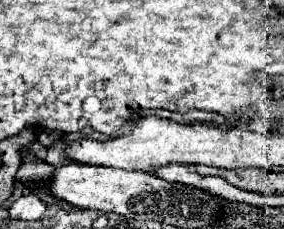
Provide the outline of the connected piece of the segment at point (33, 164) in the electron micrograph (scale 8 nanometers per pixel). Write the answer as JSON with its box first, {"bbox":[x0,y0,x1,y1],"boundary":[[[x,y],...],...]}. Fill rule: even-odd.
{"bbox":[17,147,55,203],"boundary":[[[29,147],[21,149],[21,167],[17,171],[17,181],[21,181],[25,185],[25,193],[35,193],[35,195],[39,195],[39,199],[43,203],[53,203],[55,199],[51,195],[47,195],[47,191],[41,187],[41,183],[45,179],[49,179],[53,171],[55,171],[55,167],[37,159],[29,151]]]}

